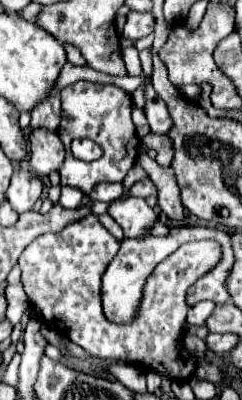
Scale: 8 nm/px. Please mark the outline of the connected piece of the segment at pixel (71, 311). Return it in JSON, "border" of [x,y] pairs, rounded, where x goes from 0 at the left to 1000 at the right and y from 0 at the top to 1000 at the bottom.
{"border":[[[388,535],[281,560],[248,580],[157,590],[74,650],[124,755],[165,775],[190,805],[223,810],[248,835],[372,890],[529,905],[711,950],[777,950],[810,930],[810,900],[752,865],[752,815],[777,785],[769,730],[917,650],[917,615],[893,600],[777,605],[653,660],[595,715],[579,790],[529,815],[446,805],[413,755],[421,685],[479,640],[479,625],[496,625],[496,600],[479,600]]]}

